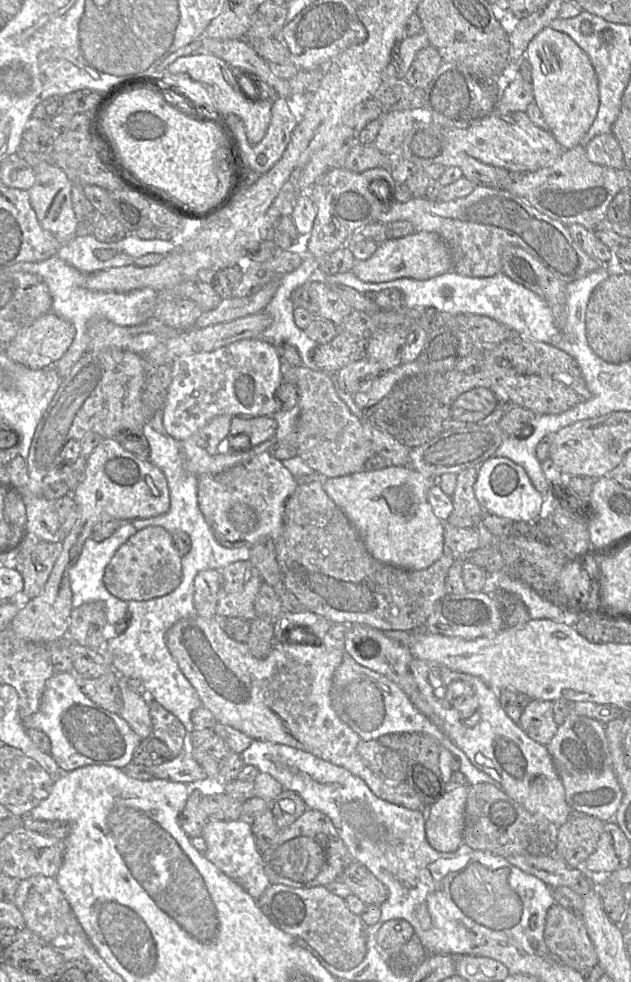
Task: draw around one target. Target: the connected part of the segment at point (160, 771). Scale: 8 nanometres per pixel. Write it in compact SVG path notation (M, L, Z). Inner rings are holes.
M189 746L175 758L148 768L154 778L185 783L191 787L201 785L203 781L207 781L205 771L194 760Z

